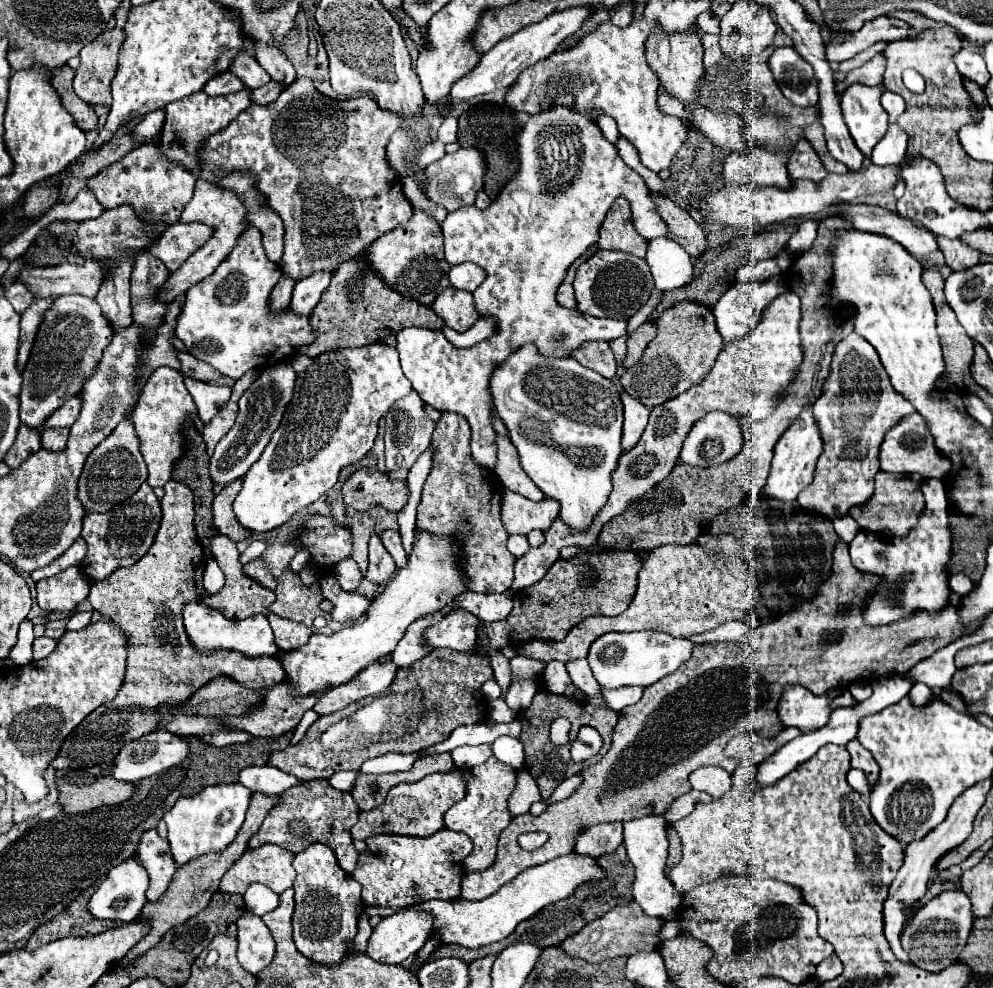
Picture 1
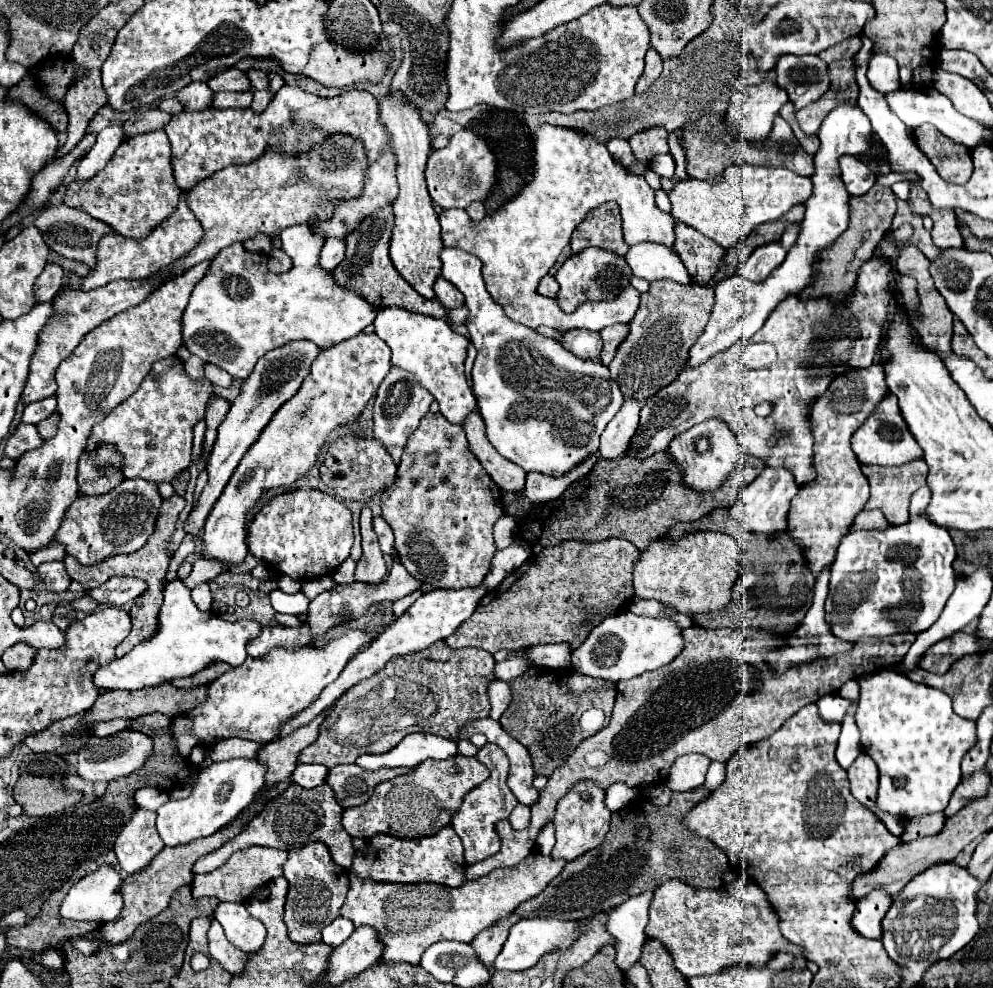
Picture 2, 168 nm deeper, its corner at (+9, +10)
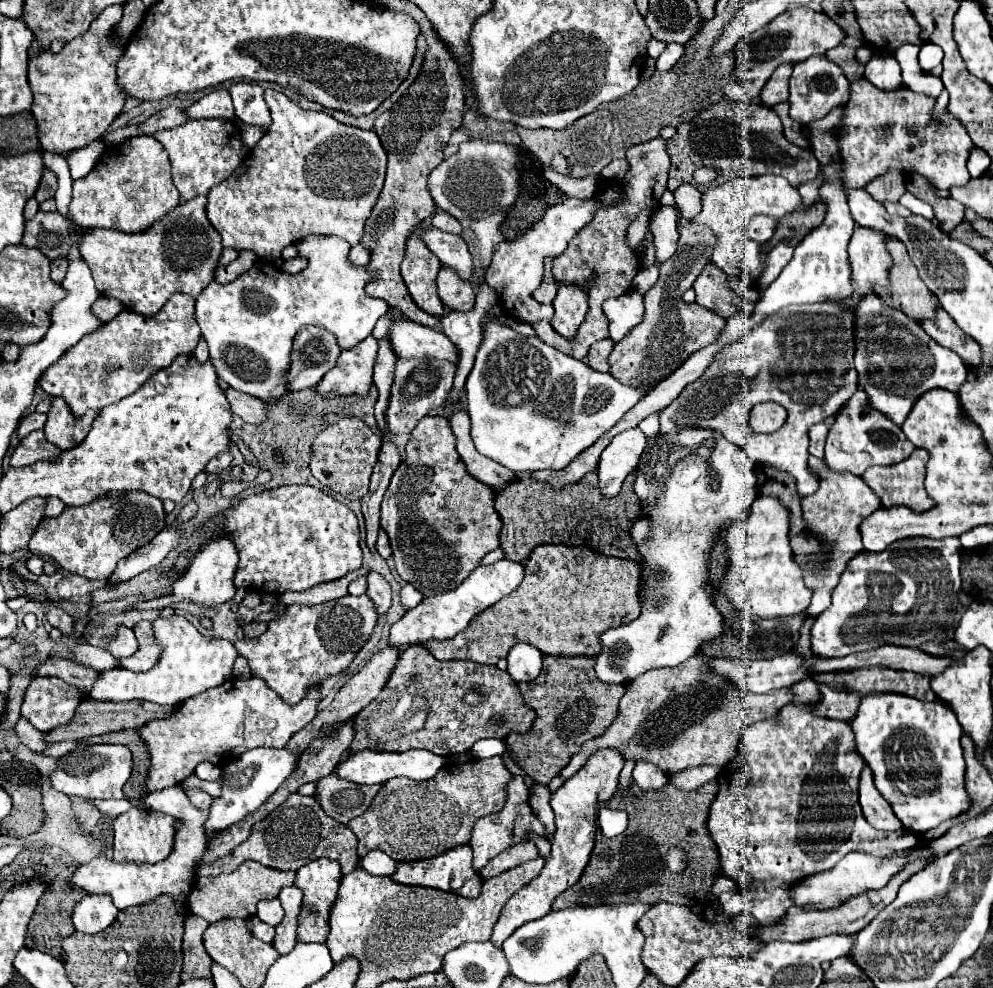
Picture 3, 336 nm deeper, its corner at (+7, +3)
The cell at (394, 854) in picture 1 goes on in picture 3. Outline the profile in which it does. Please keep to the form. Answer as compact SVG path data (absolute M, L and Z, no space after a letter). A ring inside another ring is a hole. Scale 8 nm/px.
M461 845L457 849L451 849L449 853L443 853L441 857L433 857L433 859L397 863L397 873L393 875L393 879L397 883L405 883L405 885L421 885L421 887L451 891L451 893L457 893L461 897L477 897L481 893L481 885L483 885L483 879L471 867L469 845Z

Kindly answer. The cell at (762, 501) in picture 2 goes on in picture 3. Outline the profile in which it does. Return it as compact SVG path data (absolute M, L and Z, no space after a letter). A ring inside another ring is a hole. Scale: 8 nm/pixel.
M757 497L745 521L725 531L729 555L727 575L721 591L745 615L789 617L803 613L811 601L811 589L803 581L803 571L795 565L789 547L789 511L773 497Z

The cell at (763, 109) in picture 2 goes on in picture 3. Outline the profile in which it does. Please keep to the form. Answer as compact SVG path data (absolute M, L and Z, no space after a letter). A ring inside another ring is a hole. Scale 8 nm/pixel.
M781 65L777 69L777 73L771 75L771 79L767 81L763 93L761 93L761 103L763 105L775 105L781 101L789 99L789 77L791 77L793 65Z

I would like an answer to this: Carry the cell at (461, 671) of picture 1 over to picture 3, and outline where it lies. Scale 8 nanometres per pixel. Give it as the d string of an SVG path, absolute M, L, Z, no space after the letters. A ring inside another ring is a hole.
M411 645L405 653L401 653L401 661L397 663L397 669L393 669L391 679L387 681L385 689L379 693L375 701L371 701L361 713L355 717L355 739L351 743L353 749L377 749L377 751L407 751L407 749L427 749L435 755L447 757L465 753L473 747L475 741L485 737L505 739L509 733L527 733L535 721L535 711L525 705L519 691L515 693L517 683L511 681L507 671L501 671L497 667L489 665L477 665L469 661L437 661L429 651L421 645ZM467 691L483 691L485 703L479 707L467 707L463 703L463 695ZM491 715L503 715L505 721L501 725L493 725L489 719Z

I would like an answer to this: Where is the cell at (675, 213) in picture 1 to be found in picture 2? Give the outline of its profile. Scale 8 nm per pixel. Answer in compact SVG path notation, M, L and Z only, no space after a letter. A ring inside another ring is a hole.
M675 222L675 252L681 256L685 268L697 284L705 284L717 272L717 264L723 258L725 250L715 246L715 242L697 230Z

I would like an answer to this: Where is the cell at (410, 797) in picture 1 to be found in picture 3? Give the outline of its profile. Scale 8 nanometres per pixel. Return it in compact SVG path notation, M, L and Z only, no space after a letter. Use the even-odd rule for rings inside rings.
M501 757L445 765L427 781L399 777L387 781L375 795L371 807L363 815L351 819L347 827L359 839L359 857L365 857L371 849L379 849L399 863L437 857L453 847L467 845L475 821L503 809L511 779L513 775Z

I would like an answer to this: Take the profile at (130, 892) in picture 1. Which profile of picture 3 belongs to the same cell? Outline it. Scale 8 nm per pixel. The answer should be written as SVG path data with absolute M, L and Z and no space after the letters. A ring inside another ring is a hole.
M83 897L73 911L73 925L75 931L93 935L103 929L107 929L115 917L117 917L117 907L113 905L111 897Z

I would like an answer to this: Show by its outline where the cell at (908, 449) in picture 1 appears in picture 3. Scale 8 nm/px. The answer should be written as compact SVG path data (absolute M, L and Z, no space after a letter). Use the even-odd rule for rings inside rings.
M857 389L829 425L829 435L825 443L825 465L835 473L849 471L853 475L863 475L865 469L869 469L871 465L895 465L897 461L909 457L909 453L913 453L915 449L915 445L911 445L905 433L897 429L887 417L881 417L881 413L877 411L865 413L863 407L865 393Z

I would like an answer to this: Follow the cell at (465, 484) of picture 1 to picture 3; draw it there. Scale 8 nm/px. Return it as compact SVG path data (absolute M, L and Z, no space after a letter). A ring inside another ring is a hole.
M443 415L423 417L413 429L405 453L407 455L393 473L381 503L381 529L385 529L385 533L389 535L395 571L403 581L411 583L425 597L447 593L461 585L461 581L473 573L481 557L499 547L501 519L493 509L495 493L491 487L469 477L455 449L453 433L449 433L449 421Z

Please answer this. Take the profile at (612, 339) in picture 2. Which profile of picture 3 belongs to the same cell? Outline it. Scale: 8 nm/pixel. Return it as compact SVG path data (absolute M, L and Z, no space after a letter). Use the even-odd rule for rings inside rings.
M605 339L605 341L597 341L591 345L589 349L589 355L587 355L587 365L595 371L609 371L609 365L607 365L607 357L609 353L613 351L613 341L611 339Z

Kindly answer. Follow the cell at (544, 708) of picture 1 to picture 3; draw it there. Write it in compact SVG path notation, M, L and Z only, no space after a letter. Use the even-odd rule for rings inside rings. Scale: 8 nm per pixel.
M546 655L542 671L534 681L517 683L521 697L537 713L537 719L529 733L509 735L507 747L517 759L517 765L541 785L547 785L585 741L599 737L613 723L613 717L617 717L625 685L603 683L593 667L595 657Z

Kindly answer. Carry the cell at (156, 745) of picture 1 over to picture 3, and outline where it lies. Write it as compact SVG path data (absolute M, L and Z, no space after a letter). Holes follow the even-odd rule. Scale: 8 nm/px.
M89 745L79 747L57 761L57 769L51 773L51 787L59 793L65 793L69 797L83 797L83 799L125 799L123 785L129 779L131 773L131 751L123 745Z

